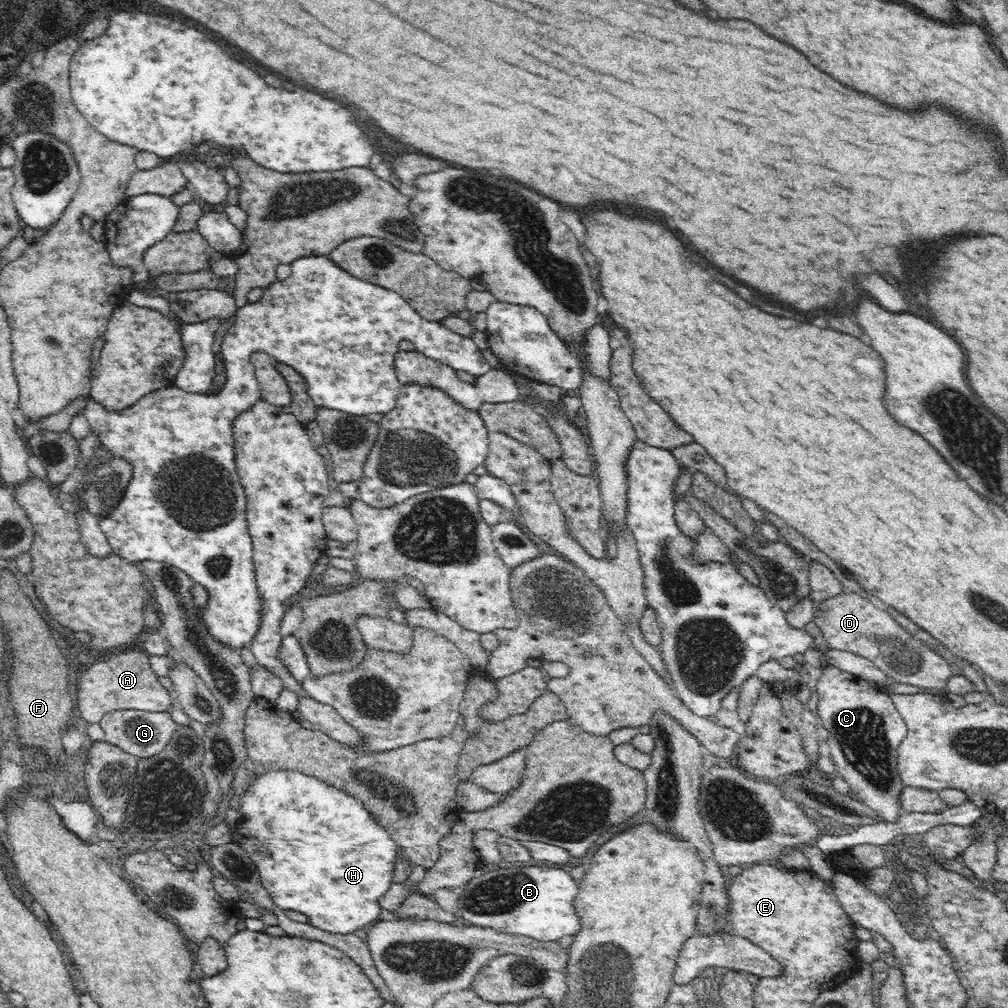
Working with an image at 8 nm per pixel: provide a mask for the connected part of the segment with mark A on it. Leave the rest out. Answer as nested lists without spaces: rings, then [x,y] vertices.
[[[128,651],[117,657],[104,660],[81,669],[78,679],[78,708],[80,719],[88,724],[99,724],[110,712],[120,710],[142,710],[146,712],[168,712],[174,707],[174,698],[160,682],[150,666],[150,655],[146,652]]]

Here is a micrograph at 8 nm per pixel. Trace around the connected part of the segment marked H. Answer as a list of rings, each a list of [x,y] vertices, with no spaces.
[[[272,770],[268,774],[262,774],[254,784],[252,790],[246,798],[242,798],[242,812],[246,814],[244,824],[240,826],[240,830],[236,832],[236,842],[242,844],[246,852],[250,853],[250,857],[254,859],[260,875],[262,875],[262,883],[268,892],[270,892],[273,904],[285,910],[296,910],[300,914],[304,914],[309,918],[310,924],[318,930],[336,934],[355,934],[359,931],[364,932],[364,928],[374,924],[374,920],[380,916],[381,905],[379,899],[386,894],[390,885],[392,885],[392,872],[394,872],[394,864],[402,859],[400,848],[393,841],[392,835],[384,826],[374,819],[374,815],[370,813],[366,807],[356,801],[355,797],[348,795],[345,791],[338,790],[337,787],[330,786],[329,783],[322,782],[313,775],[302,774],[301,771],[294,770]]]

